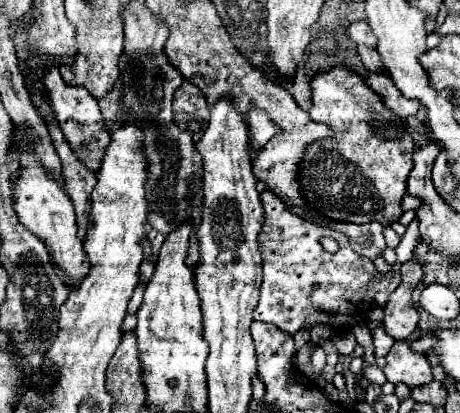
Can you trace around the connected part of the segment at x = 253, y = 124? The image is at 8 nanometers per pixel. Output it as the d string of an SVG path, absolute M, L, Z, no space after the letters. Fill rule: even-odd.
M252 107L252 111L248 113L248 133L252 137L250 155L254 155L254 151L258 151L260 147L264 147L274 135L280 133L280 129L266 117L264 111Z

